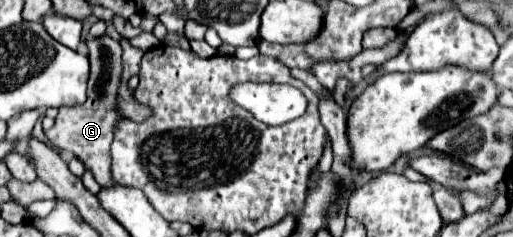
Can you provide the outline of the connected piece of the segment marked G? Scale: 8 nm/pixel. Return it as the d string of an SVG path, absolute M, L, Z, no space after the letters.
M101 36L101 38L87 38L87 46L89 46L89 62L91 62L91 76L89 76L89 88L87 88L87 100L85 104L79 106L61 106L59 114L55 118L55 126L51 130L47 130L47 138L53 142L53 146L75 154L95 176L95 180L101 186L109 186L113 184L113 178L109 174L111 170L111 154L109 154L109 146L113 142L113 126L117 124L117 118L121 118L121 114L117 114L115 110L115 96L117 96L117 88L119 88L119 76L121 76L121 46L117 40L109 38L109 36Z

